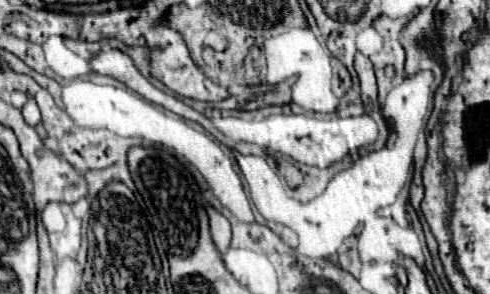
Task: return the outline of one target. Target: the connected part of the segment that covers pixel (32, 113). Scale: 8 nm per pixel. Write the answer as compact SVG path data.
M29 99L23 107L23 117L25 117L25 123L35 127L37 123L41 123L41 115L39 115L39 109L37 109L37 103L33 99Z

